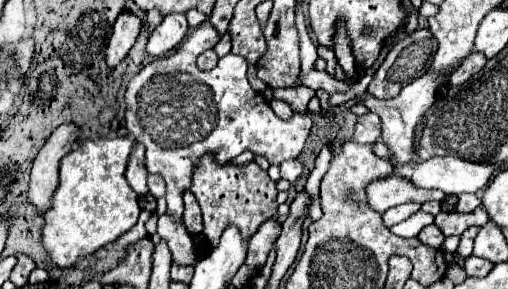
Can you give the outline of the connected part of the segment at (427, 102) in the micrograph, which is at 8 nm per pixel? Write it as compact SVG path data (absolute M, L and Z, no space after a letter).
M424 74L418 80L406 84L406 88L402 88L400 94L396 98L390 98L390 100L380 100L380 98L368 94L368 92L362 92L362 94L356 96L364 106L370 108L370 112L380 116L380 120L382 120L382 140L394 152L392 164L396 164L396 162L410 162L412 158L416 158L416 144L414 144L416 128L424 120L426 110L434 104L436 88L438 88L436 74Z

